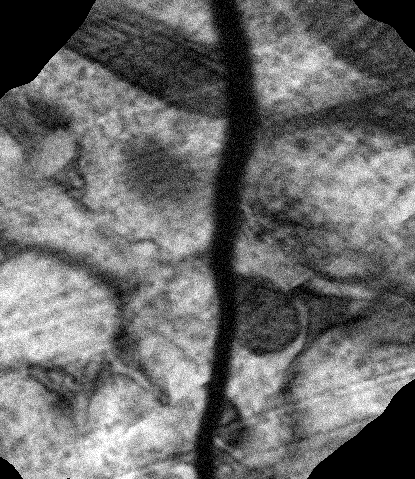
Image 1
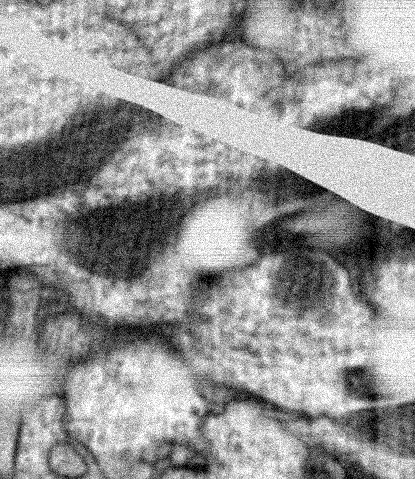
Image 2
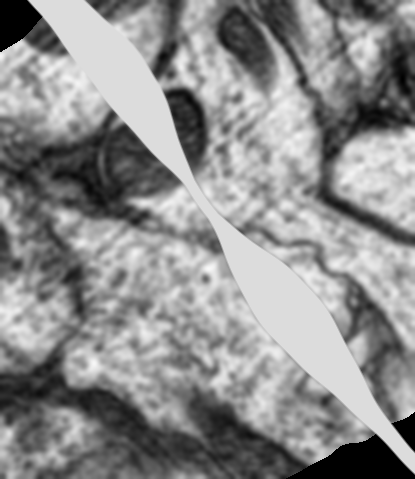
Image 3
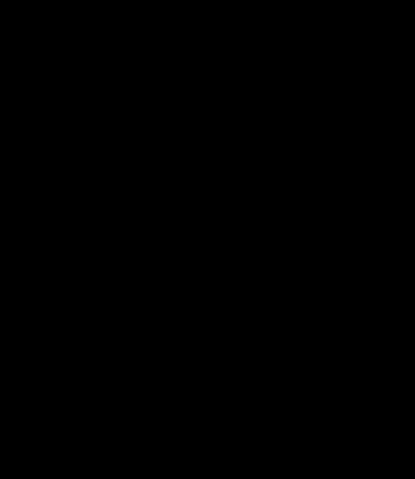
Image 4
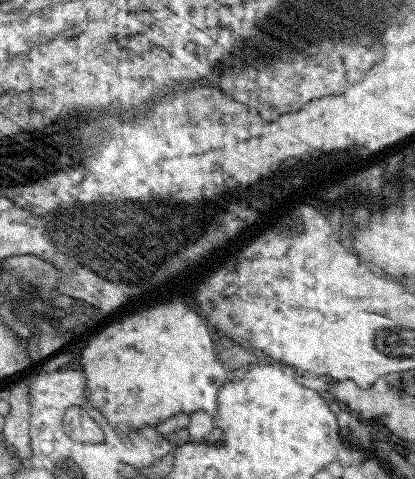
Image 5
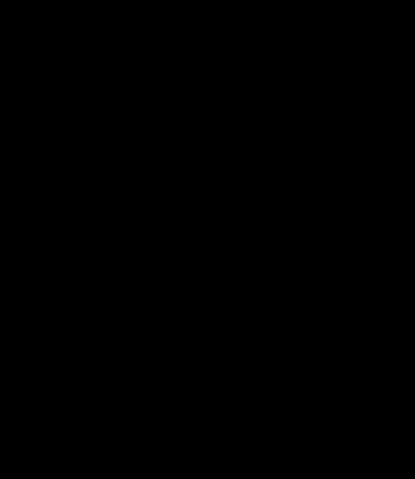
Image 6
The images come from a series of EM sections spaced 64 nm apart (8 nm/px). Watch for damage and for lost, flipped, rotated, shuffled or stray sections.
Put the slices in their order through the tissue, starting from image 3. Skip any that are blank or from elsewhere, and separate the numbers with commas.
3, 1, 2, 5

